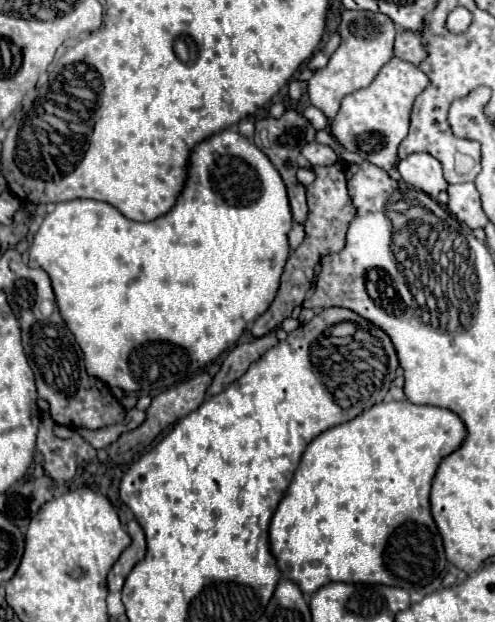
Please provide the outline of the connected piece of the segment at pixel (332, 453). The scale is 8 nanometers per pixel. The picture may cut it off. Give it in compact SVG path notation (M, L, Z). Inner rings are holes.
M389 401L389 403L377 403L371 409L363 411L359 417L355 417L349 423L331 427L323 431L319 437L315 437L303 457L301 463L293 475L293 483L289 485L285 497L281 499L271 525L269 525L269 543L271 543L271 553L277 561L279 571L295 581L299 589L307 595L313 595L319 587L331 583L331 581L341 581L341 583L379 583L379 585L389 585L389 587L401 587L401 589L419 589L429 585L447 565L445 553L443 553L443 543L441 535L437 531L437 525L431 517L429 511L429 489L433 475L437 471L437 465L441 463L443 457L447 457L451 451L459 447L459 443L465 439L465 425L463 421L449 409L443 407L433 407L433 405L413 405L409 401Z

